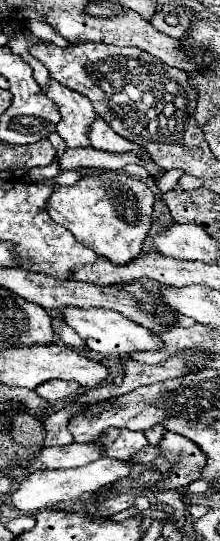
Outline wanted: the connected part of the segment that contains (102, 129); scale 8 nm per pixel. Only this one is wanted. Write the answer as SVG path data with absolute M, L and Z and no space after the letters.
M100 117L96 121L92 121L92 129L88 131L88 137L92 141L92 147L112 151L112 153L124 153L124 151L138 151L140 149L136 143L114 133L108 127L108 123L104 123L104 119L100 119Z

